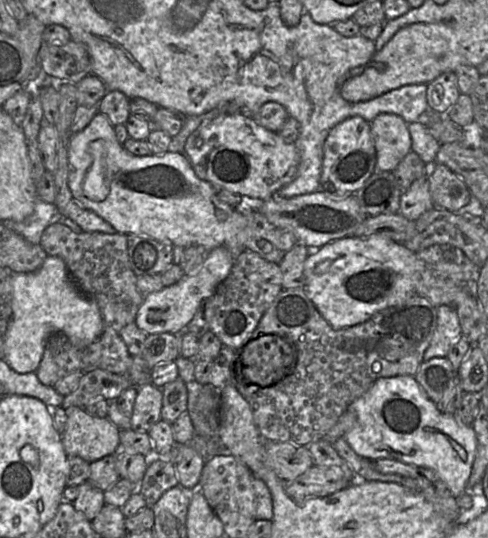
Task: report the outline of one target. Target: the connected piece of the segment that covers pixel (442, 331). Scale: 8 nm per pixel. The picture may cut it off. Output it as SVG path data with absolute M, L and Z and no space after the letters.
M440 305L436 309L437 325L431 342L424 352L424 361L428 361L434 357L447 357L451 346L462 335L456 308L448 305Z

